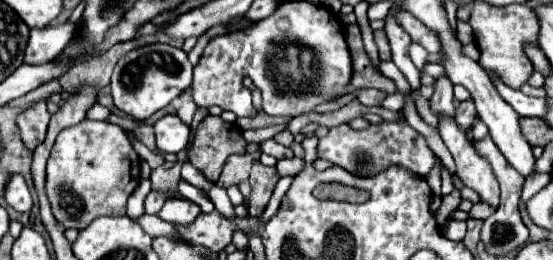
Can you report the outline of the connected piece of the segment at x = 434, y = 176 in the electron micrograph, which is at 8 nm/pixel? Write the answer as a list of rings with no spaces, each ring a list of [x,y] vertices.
[[[435,157],[435,167],[423,179],[427,181],[427,185],[429,185],[429,189],[431,189],[433,195],[441,195],[441,167],[439,167],[439,157]]]

